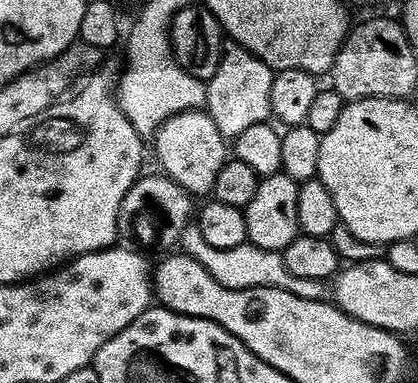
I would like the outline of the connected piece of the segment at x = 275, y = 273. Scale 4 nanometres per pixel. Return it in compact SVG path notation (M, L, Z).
M197 227L184 228L181 233L182 241L182 252L193 259L197 259L197 263L201 263L201 267L205 267L209 271L209 275L213 275L213 279L217 279L217 283L221 283L230 289L272 285L273 287L281 287L293 295L304 297L310 301L320 300L324 296L324 282L317 279L297 279L297 275L293 275L293 271L289 271L285 267L282 256L278 252L269 249L259 249L256 245L250 243L238 245L232 249L209 247L209 243L205 243L205 239Z

